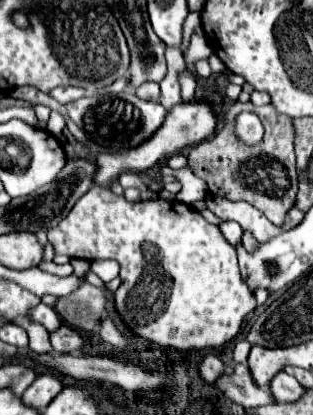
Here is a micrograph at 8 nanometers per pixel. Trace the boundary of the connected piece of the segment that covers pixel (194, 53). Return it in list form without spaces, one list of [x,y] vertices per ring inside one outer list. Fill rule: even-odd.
[[[193,34],[191,40],[189,40],[189,48],[187,48],[187,52],[185,52],[185,60],[187,60],[187,68],[189,68],[189,72],[193,74],[195,80],[199,80],[197,70],[195,70],[195,62],[197,62],[199,58],[209,58],[209,56],[211,56],[211,48],[209,48],[209,44],[205,42],[205,38]]]

